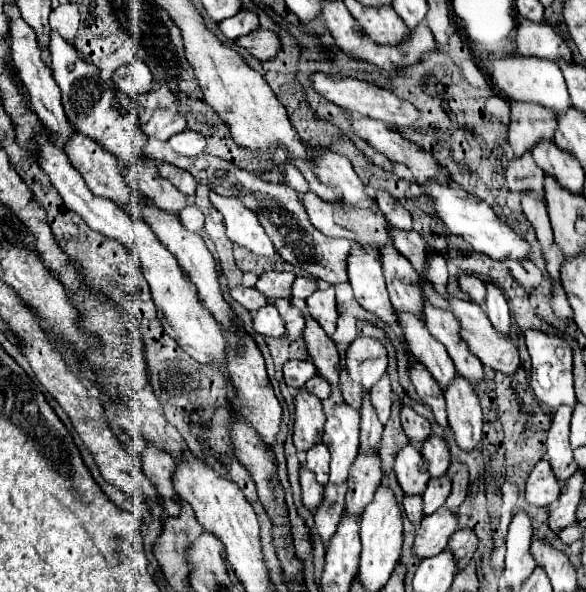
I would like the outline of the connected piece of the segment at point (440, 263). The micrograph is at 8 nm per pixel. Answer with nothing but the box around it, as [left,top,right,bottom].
[420,251,448,295]

